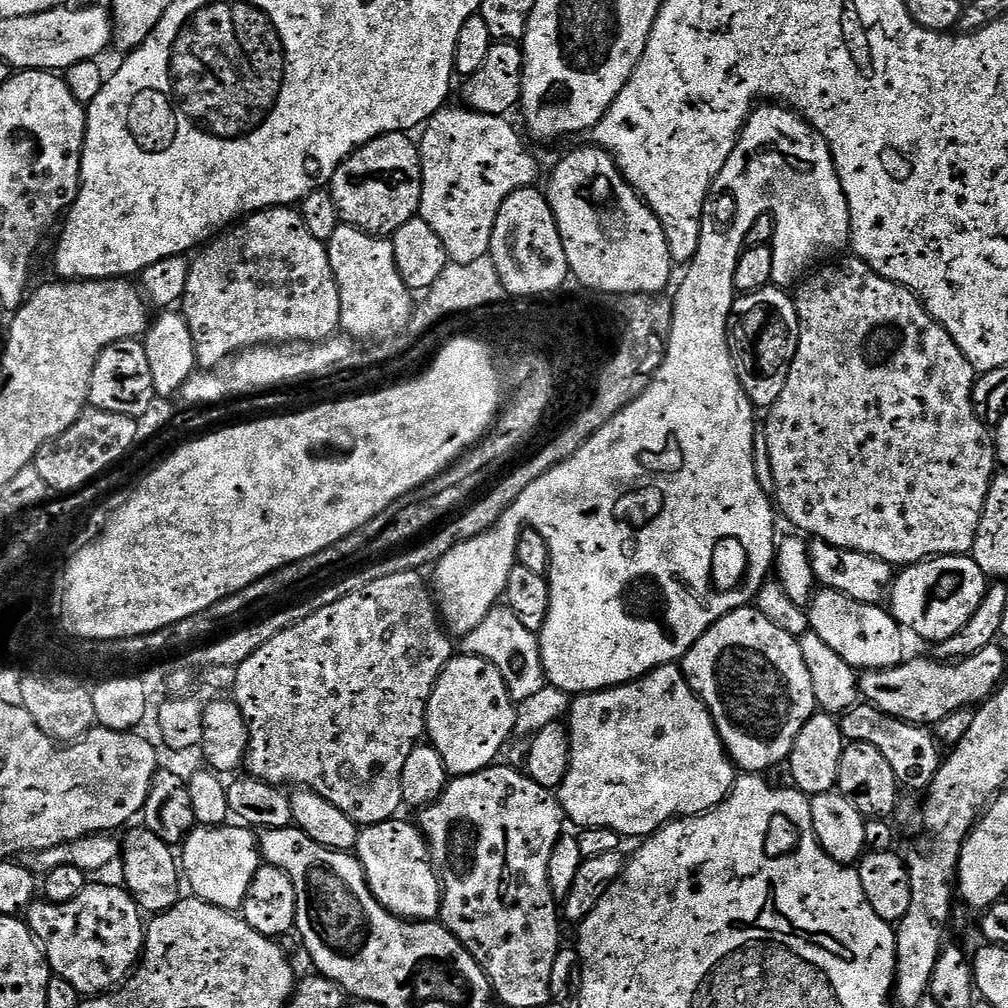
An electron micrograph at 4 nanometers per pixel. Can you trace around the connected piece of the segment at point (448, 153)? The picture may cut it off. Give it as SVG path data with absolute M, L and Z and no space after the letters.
M445 106L434 113L431 120L423 125L424 137L418 140L422 170L422 198L418 216L426 222L426 226L430 226L430 230L434 230L434 234L438 234L438 238L442 238L449 261L453 265L463 266L489 255L488 247L498 210L502 210L502 202L506 202L506 198L510 198L516 189L537 183L536 160L524 149L511 119L473 112L467 106L452 107Z

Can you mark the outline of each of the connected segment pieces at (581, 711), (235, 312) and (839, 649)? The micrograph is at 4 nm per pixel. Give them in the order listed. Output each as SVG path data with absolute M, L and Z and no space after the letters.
M664 664L636 680L631 680L629 684L618 685L617 688L605 688L602 692L586 692L577 695L568 708L566 723L570 738L570 766L566 770L566 778L560 783L558 799L564 808L565 817L571 823L573 820L578 826L577 829L580 830L605 828L614 830L621 838L628 838L628 836L647 838L653 832L663 828L670 820L682 816L698 816L701 812L709 812L711 808L716 808L727 798L728 792L732 789L732 783L736 781L738 775L738 769L728 757L728 752L714 726L714 718L709 714L708 707L704 705L700 697L694 694L694 690L686 682L683 667L676 664Z
M295 207L253 212L231 230L217 235L204 250L197 260L191 261L182 301L190 334L194 334L196 362L201 369L215 370L249 348L319 344L337 335L340 291L332 273L328 250L325 241L314 238L314 234L306 230L306 222L302 222Z
M820 588L819 591L813 595L811 604L807 605L808 610L808 627L811 631L818 634L818 638L822 638L822 642L826 642L826 646L830 646L830 650L834 650L834 654L838 654L838 658L842 658L847 664L857 670L871 670L873 668L893 668L895 664L903 664L906 659L904 653L904 636L900 623L892 617L891 611L887 607L879 604L863 604L857 600L851 600L846 594L836 592L832 588Z

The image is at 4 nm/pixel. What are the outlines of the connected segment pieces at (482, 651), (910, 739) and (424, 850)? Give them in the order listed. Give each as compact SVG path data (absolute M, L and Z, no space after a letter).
M506 606L492 608L490 614L482 618L482 626L478 626L468 636L463 637L462 644L464 644L463 655L477 656L498 666L513 701L519 702L533 697L546 685L537 633L526 630L526 626L518 622L518 616L514 614L514 610Z
M858 702L849 712L839 717L840 729L848 742L870 742L890 762L896 781L905 789L923 793L940 769L942 748L935 735L927 727L907 724L867 702Z
M393 818L384 823L367 825L360 831L356 856L364 867L366 882L386 911L401 920L432 922L440 915L442 885L432 863L431 848L423 832L412 821Z

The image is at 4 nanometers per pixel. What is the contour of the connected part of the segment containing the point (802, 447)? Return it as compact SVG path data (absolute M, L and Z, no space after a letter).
M855 258L839 260L825 263L821 272L813 271L794 292L796 313L800 319L800 337L796 343L794 362L790 366L786 386L782 386L782 394L778 394L778 402L767 409L768 421L762 424L776 483L775 507L782 513L783 519L785 516L794 527L801 528L796 529L801 533L809 532L809 537L830 542L835 548L882 558L893 566L920 564L934 556L971 553L986 494L992 485L992 477L998 472L993 433L989 425L980 421L972 405L972 388L976 385L978 373L970 366L962 350L958 350L954 338L950 338L948 331L932 318L911 290L882 278L870 270L866 262Z

